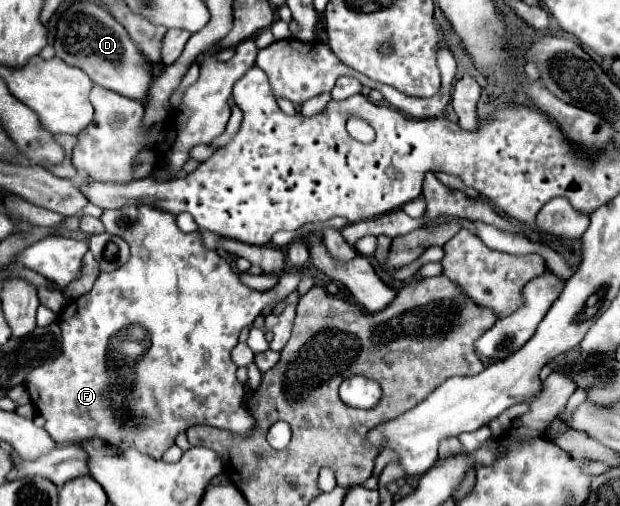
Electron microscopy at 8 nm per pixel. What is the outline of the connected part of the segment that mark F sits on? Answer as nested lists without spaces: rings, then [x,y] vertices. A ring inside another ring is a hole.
[[[127,203],[121,209],[107,209],[107,211],[103,211],[101,221],[103,221],[107,233],[119,235],[129,243],[131,257],[123,267],[115,269],[113,273],[101,273],[89,293],[81,295],[77,301],[69,304],[61,311],[61,315],[59,315],[59,327],[61,327],[61,337],[63,337],[61,355],[53,361],[47,361],[45,365],[39,365],[25,379],[25,385],[27,385],[27,391],[31,395],[33,405],[37,407],[37,411],[47,421],[47,425],[45,425],[47,433],[53,437],[55,443],[77,443],[77,441],[83,441],[83,439],[89,439],[89,437],[101,437],[109,445],[129,443],[129,445],[133,445],[135,449],[141,449],[141,453],[153,457],[153,459],[161,459],[161,455],[173,445],[175,435],[181,433],[181,431],[187,431],[191,425],[211,425],[211,427],[219,427],[219,429],[227,429],[227,431],[233,431],[233,433],[247,435],[253,429],[253,417],[245,409],[245,387],[235,377],[237,367],[231,361],[229,353],[237,345],[237,339],[239,339],[239,333],[241,333],[243,327],[249,327],[255,321],[255,317],[261,315],[265,309],[275,309],[277,303],[285,301],[297,289],[299,279],[301,279],[299,273],[283,273],[279,283],[269,291],[251,289],[251,287],[247,287],[239,281],[237,273],[231,269],[231,265],[227,265],[227,261],[219,253],[205,249],[201,231],[183,233],[175,223],[175,215],[161,211],[153,205]]]

